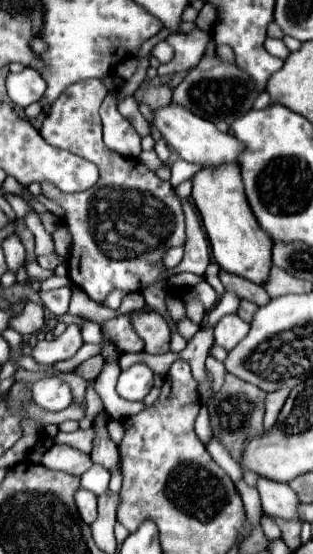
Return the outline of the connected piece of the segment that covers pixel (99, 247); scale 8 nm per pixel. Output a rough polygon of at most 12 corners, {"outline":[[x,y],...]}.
{"outline":[[100,79],[40,129],[100,169],[66,211],[68,277],[96,303],[156,281],[184,245],[174,187],[104,145]]}

